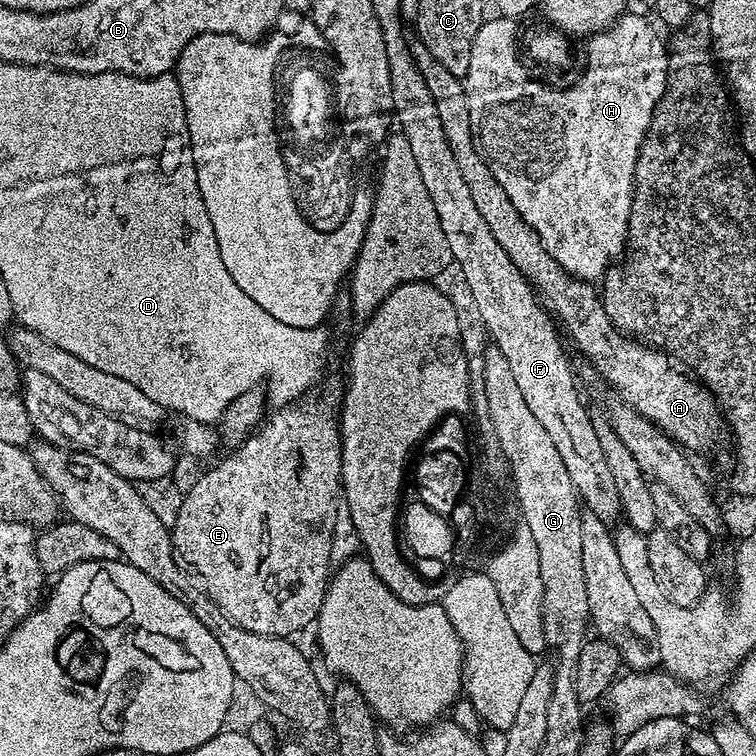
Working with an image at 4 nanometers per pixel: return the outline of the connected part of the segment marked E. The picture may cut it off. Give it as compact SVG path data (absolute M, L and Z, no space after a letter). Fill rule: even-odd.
M338 387L324 388L321 392L313 391L305 394L291 404L282 408L269 411L262 423L255 430L248 433L245 440L239 441L236 448L229 456L224 456L213 468L208 468L192 484L192 489L184 492L182 510L178 510L178 518L170 525L172 533L172 546L176 555L185 565L192 564L191 571L202 581L202 587L218 607L224 611L226 618L230 618L242 630L250 630L254 634L267 636L295 637L295 632L300 632L304 627L311 625L320 612L324 601L324 592L328 588L330 569L333 567L331 560L331 538L334 533L334 518L336 500L342 496L342 450L340 449L340 405L342 392Z

